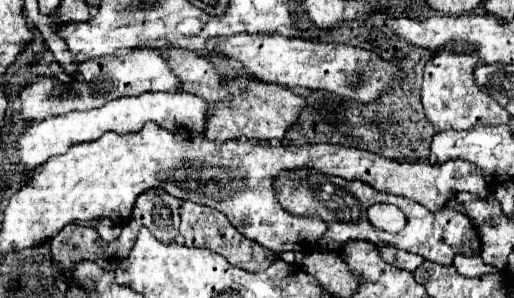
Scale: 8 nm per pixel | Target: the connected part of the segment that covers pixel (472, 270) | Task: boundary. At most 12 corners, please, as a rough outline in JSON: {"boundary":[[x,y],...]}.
{"boundary":[[457,255],[453,265],[463,277],[495,271],[479,255]]}

